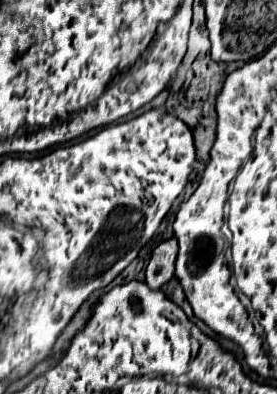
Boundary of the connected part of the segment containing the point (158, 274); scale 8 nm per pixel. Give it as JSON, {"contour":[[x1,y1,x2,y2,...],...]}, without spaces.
{"contour":[[168,238,160,242,152,250,152,258,146,268,146,284,156,290,162,284,166,284,174,276,174,262,176,262,176,252,178,252,178,242,174,238]]}

